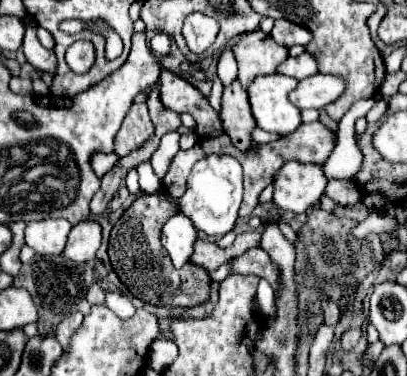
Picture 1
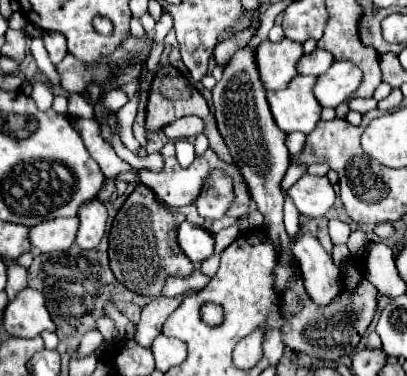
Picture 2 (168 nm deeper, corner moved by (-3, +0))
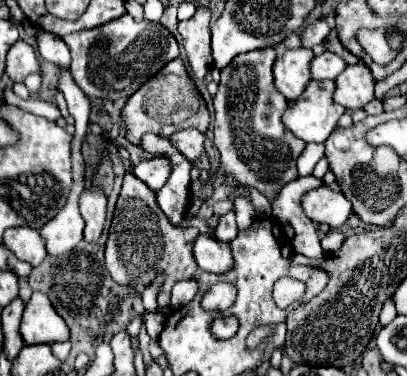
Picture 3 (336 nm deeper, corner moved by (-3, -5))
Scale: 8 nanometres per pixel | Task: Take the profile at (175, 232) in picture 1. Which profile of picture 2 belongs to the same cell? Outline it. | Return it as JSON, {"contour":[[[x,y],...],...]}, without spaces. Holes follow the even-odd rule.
{"contour":[[[190,221],[178,225],[178,247],[192,263],[202,263],[214,251],[214,237],[204,227],[198,227]]]}

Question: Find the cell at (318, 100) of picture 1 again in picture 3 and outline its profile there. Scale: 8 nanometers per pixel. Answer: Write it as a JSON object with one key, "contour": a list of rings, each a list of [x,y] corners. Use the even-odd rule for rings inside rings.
{"contour":[[[364,62],[348,66],[336,78],[334,100],[348,110],[362,110],[370,100],[374,100],[374,76]]]}

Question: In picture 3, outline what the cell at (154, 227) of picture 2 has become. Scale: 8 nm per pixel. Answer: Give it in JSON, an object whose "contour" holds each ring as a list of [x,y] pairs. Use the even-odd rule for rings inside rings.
{"contour":[[[126,172],[110,224],[110,234],[106,240],[106,268],[118,284],[130,286],[136,292],[142,292],[156,278],[158,272],[164,272],[166,282],[160,288],[158,304],[168,306],[172,286],[180,280],[190,280],[198,274],[198,264],[192,252],[198,234],[200,230],[196,228],[180,228],[170,224],[166,216],[158,212],[156,194],[134,174]]]}

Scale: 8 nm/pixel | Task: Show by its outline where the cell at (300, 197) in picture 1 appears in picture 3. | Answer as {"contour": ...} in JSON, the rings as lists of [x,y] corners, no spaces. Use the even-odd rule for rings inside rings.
{"contour":[[[320,186],[304,196],[304,212],[316,224],[328,224],[330,228],[340,228],[348,222],[352,214],[350,200],[328,186]]]}

